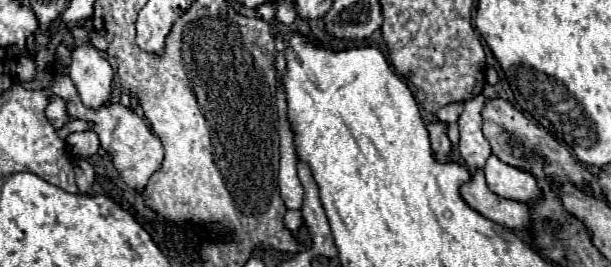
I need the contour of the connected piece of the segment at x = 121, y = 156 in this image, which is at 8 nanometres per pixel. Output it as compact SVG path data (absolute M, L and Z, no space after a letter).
M54 75L52 83L50 83L50 91L56 97L64 99L70 119L84 119L84 121L88 121L92 125L90 129L98 135L102 149L108 151L108 155L112 157L114 167L120 171L124 183L128 187L132 187L132 189L144 189L150 175L160 167L162 157L164 157L162 143L160 143L160 139L156 135L152 135L146 121L142 117L138 117L132 109L124 107L122 103L104 103L98 109L86 107L78 99L78 91L76 91L76 87L74 87L74 83L72 83L72 79L68 75Z

